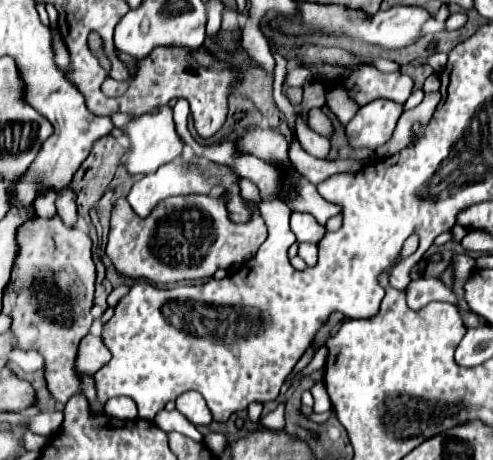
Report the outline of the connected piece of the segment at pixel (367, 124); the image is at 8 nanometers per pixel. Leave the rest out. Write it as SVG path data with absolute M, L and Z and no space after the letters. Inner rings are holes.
M373 100L361 106L355 118L345 126L349 146L377 150L389 142L401 112L401 104L395 104L391 100Z

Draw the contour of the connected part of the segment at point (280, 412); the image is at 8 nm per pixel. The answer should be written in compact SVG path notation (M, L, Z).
M281 402L274 411L261 417L259 423L264 428L282 430L285 425L284 413L285 402Z

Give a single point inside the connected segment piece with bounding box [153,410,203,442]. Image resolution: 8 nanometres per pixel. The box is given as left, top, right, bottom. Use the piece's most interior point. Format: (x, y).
(168, 421)

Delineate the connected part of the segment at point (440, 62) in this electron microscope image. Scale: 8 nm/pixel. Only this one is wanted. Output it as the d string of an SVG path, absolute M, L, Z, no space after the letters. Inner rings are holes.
M435 52L435 54L431 54L431 56L425 58L425 64L429 64L429 66L439 74L439 72L445 68L445 64L447 64L447 54Z

